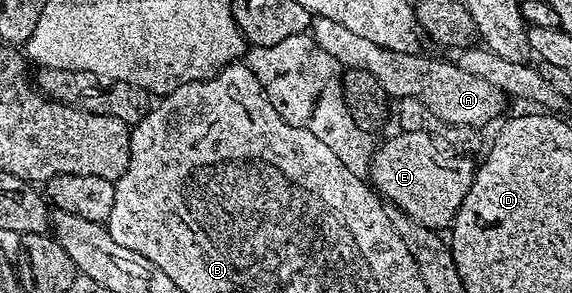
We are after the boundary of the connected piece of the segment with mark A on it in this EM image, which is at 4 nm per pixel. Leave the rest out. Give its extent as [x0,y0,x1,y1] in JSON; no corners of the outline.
[311,18,507,128]

